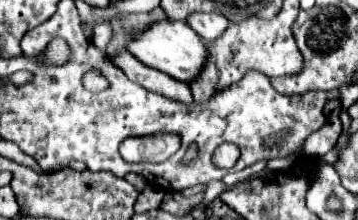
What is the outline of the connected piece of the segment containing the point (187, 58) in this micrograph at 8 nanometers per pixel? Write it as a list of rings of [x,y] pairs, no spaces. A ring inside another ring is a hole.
[[[169,19],[157,21],[145,33],[135,37],[129,43],[129,51],[147,67],[159,69],[159,71],[175,77],[177,81],[185,81],[185,83],[197,79],[197,73],[201,73],[201,69],[205,67],[205,61],[209,57],[209,49],[207,49],[205,39],[201,39],[187,23],[169,21]]]

